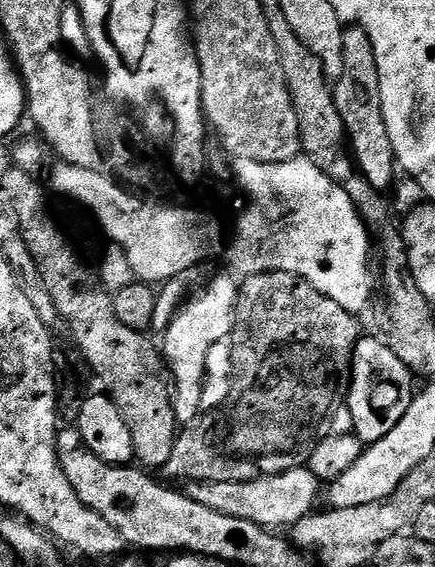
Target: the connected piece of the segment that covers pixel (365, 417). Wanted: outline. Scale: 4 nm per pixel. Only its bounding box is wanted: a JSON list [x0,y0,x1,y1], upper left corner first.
[345,336,413,442]

